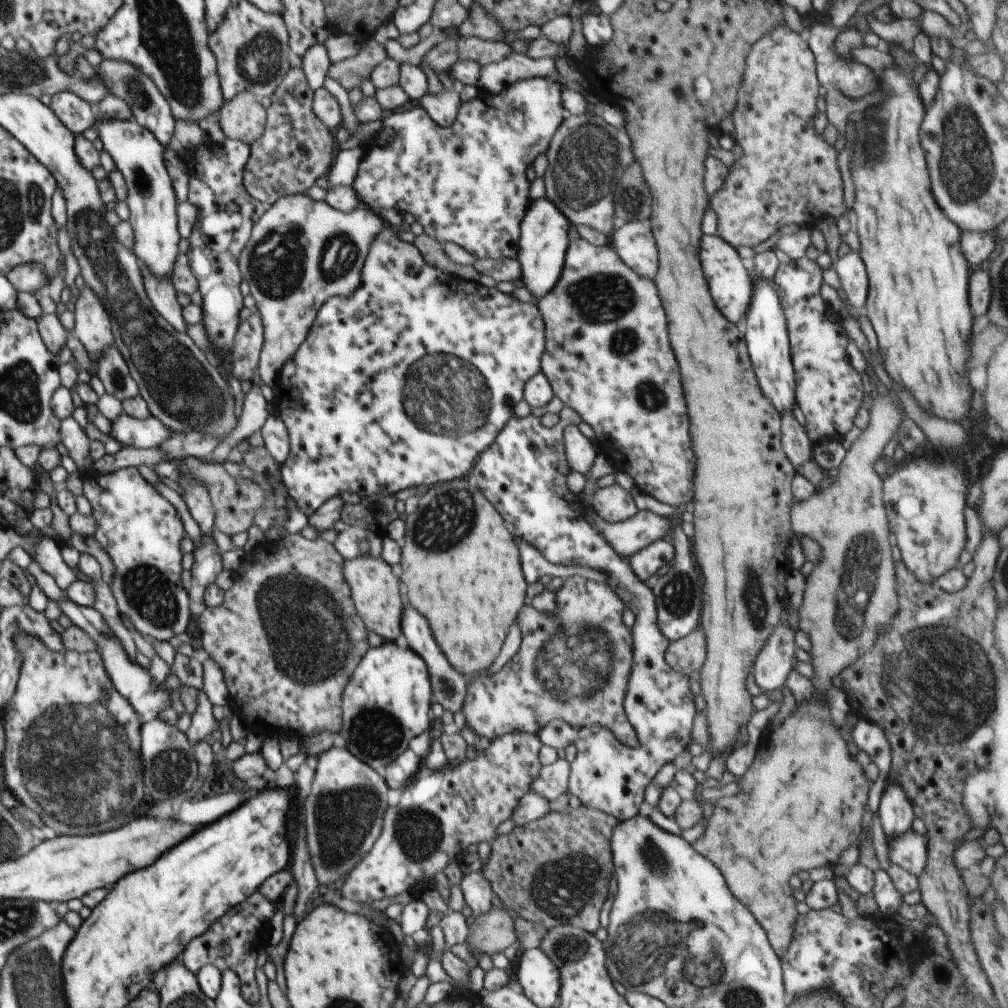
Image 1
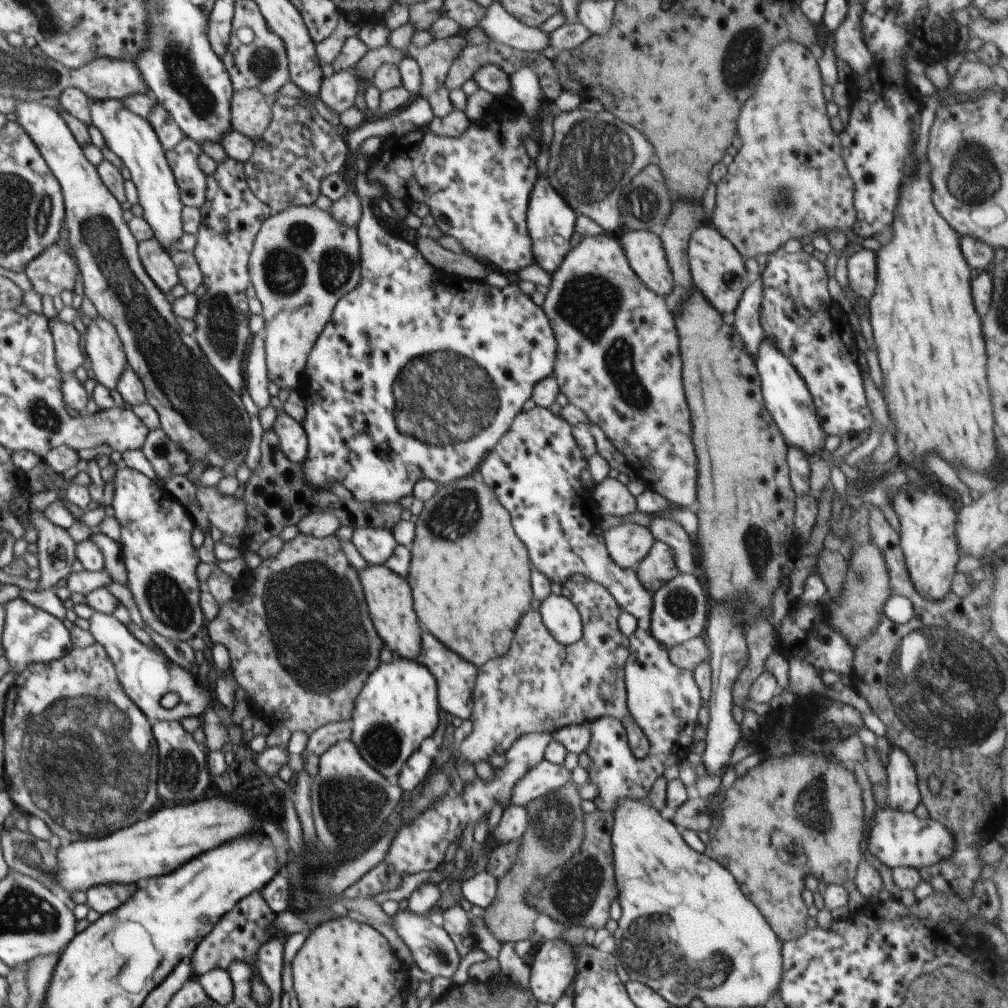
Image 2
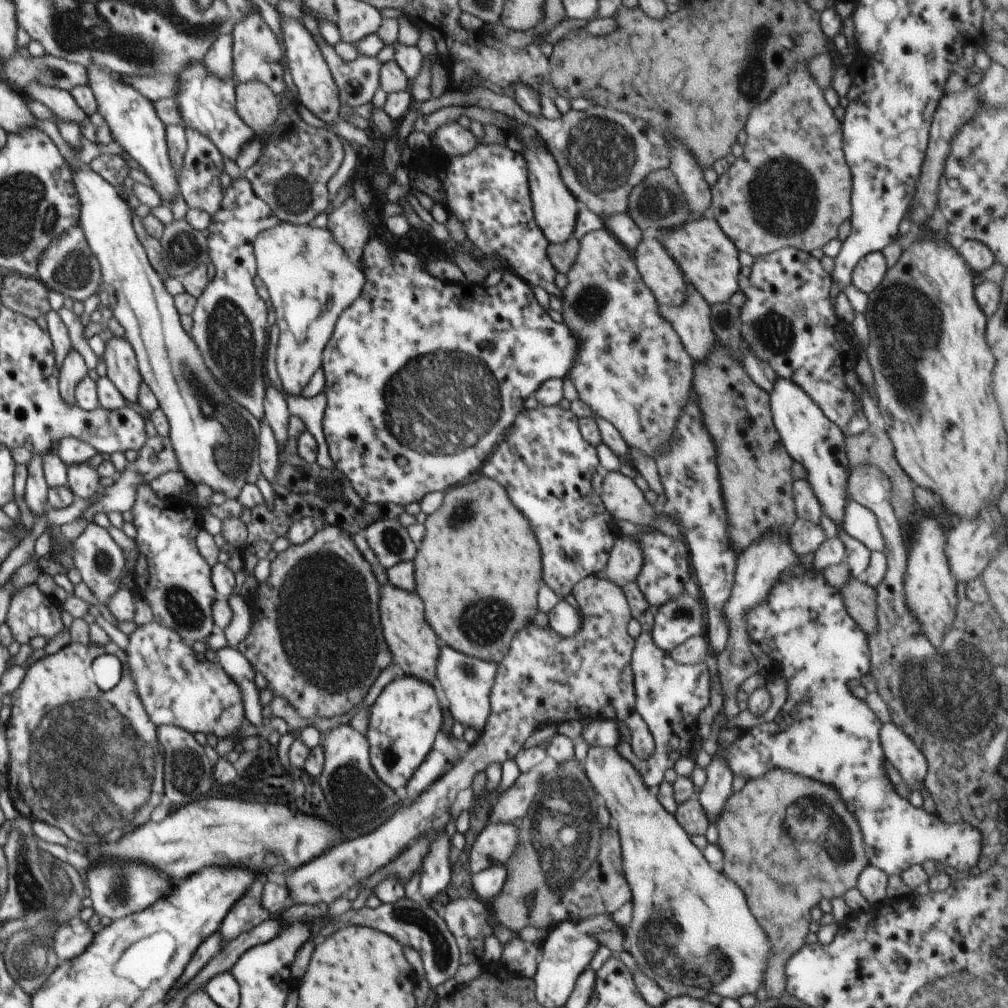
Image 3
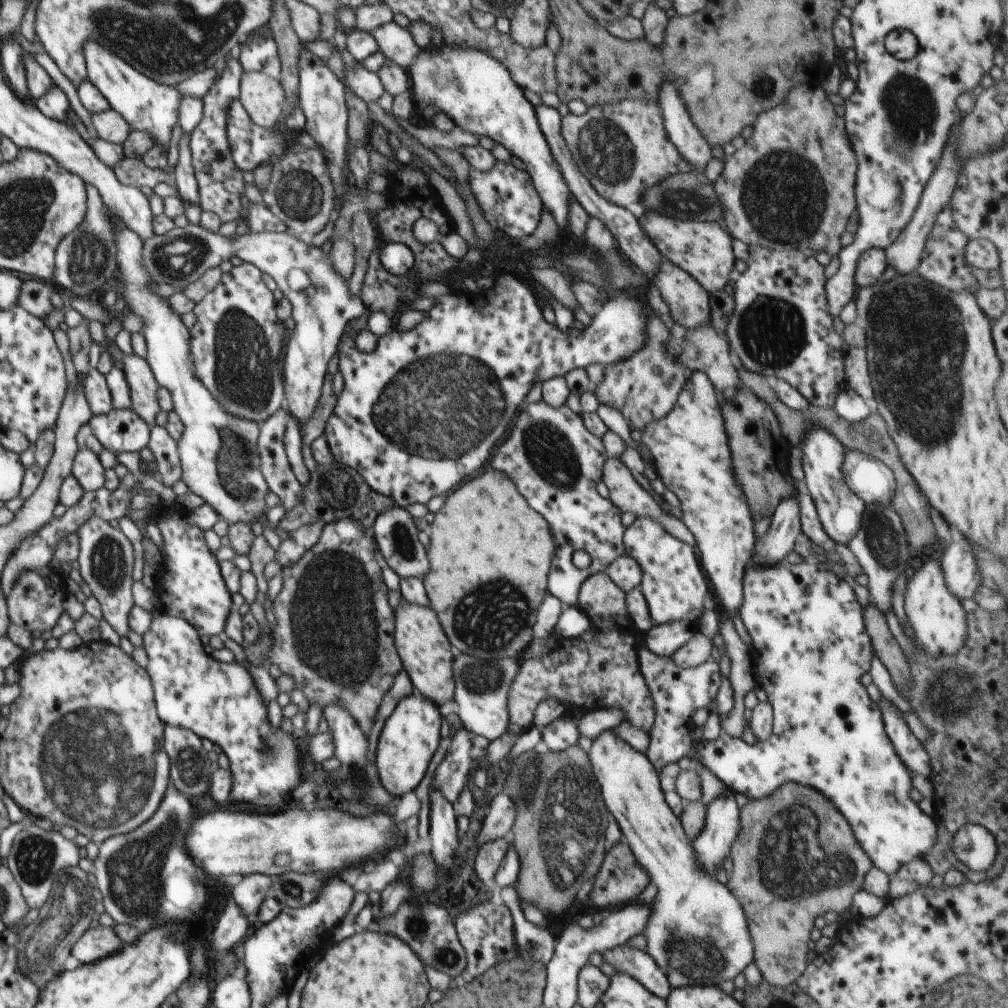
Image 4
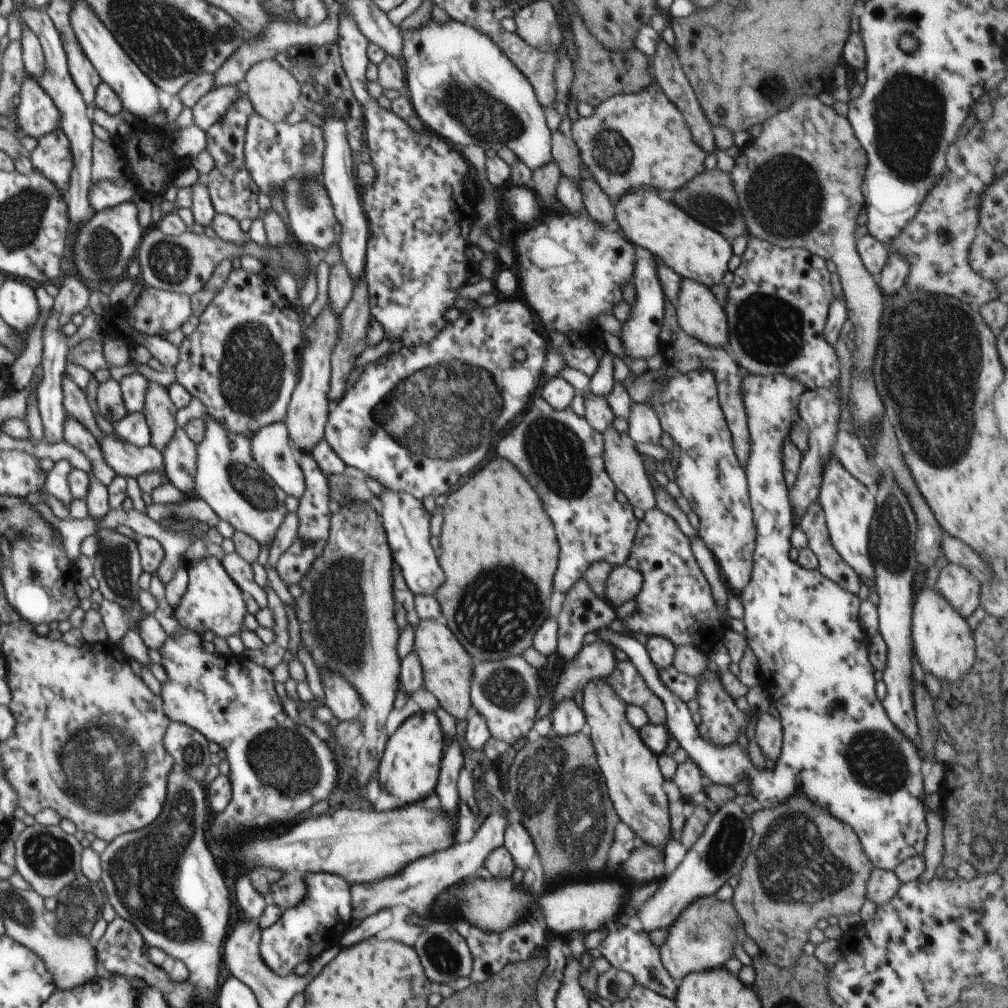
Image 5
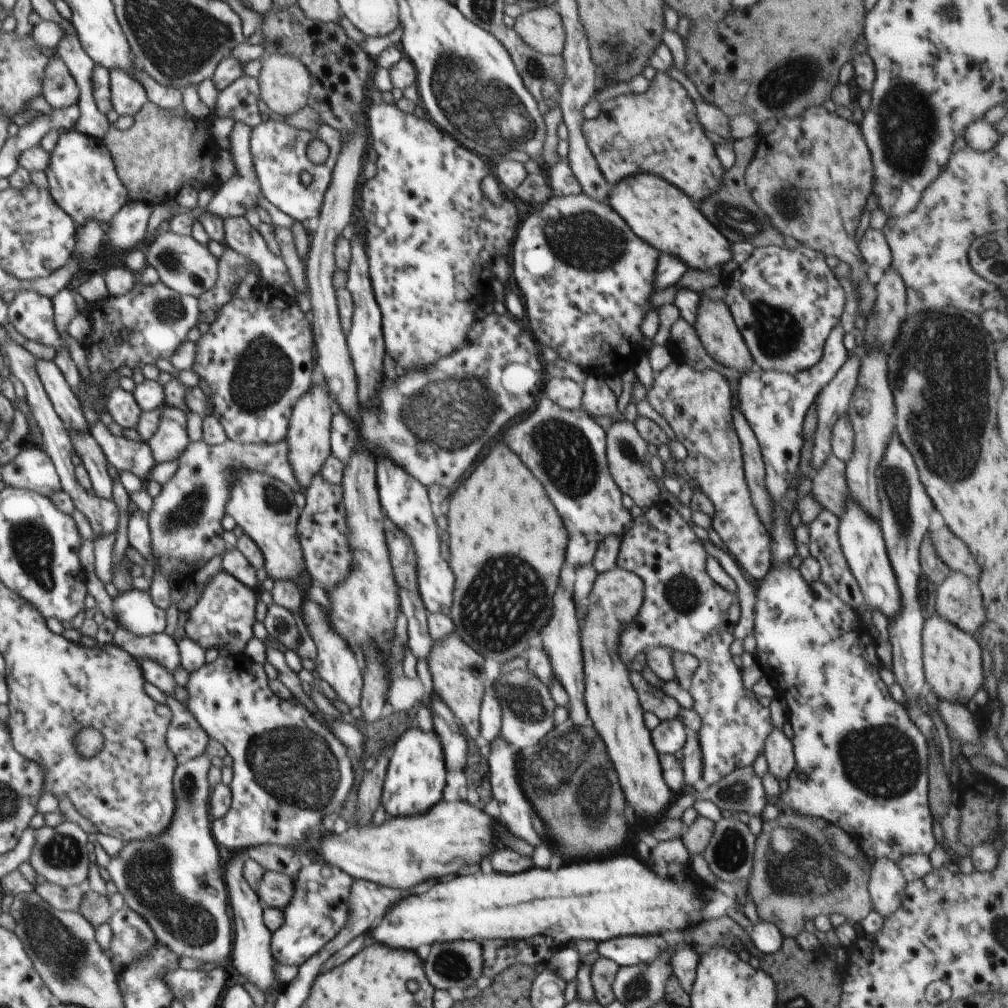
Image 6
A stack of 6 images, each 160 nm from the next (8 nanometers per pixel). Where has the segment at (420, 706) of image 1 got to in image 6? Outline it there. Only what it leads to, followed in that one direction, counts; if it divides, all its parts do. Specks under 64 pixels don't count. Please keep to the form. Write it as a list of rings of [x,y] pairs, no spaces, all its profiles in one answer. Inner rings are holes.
[[[416,726],[408,729],[396,740],[382,792],[382,802],[388,814],[392,816],[423,814],[442,800],[442,792],[446,786],[445,756],[442,744],[436,737],[435,732],[426,733]]]

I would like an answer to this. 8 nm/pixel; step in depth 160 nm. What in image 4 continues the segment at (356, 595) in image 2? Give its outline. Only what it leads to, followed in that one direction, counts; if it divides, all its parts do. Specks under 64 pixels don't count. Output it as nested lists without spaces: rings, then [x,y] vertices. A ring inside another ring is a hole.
[[[352,517],[327,523],[318,542],[295,565],[282,568],[284,587],[272,602],[278,625],[271,632],[273,645],[266,667],[276,664],[282,673],[292,676],[296,688],[308,698],[306,706],[318,703],[324,710],[327,704],[338,703],[346,707],[368,738],[375,716],[403,664],[393,635],[395,612],[388,603],[388,588],[374,557],[377,547],[365,529]]]

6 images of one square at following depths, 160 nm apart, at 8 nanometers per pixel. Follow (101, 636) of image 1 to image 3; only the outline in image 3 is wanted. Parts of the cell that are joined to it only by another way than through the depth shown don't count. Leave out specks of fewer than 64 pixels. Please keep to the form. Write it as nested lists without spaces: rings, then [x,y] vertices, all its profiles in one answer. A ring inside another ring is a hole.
[[[150,621],[145,624],[138,624],[134,632],[129,636],[130,644],[126,651],[128,659],[128,665],[126,668],[131,672],[134,682],[136,683],[136,688],[139,694],[139,697],[144,703],[144,708],[150,717],[150,720],[157,726],[162,727],[166,725],[174,725],[192,734],[196,732],[204,732],[207,734],[215,734],[218,739],[232,739],[237,736],[237,733],[245,732],[244,736],[246,737],[248,733],[252,732],[249,727],[248,721],[244,717],[244,705],[242,705],[242,692],[238,687],[238,684],[224,671],[222,665],[219,662],[210,662],[207,659],[204,661],[198,660],[196,658],[196,653],[192,649],[192,645],[189,645],[186,641],[182,640],[182,637],[174,630],[171,629],[168,625],[162,624],[160,621]]]

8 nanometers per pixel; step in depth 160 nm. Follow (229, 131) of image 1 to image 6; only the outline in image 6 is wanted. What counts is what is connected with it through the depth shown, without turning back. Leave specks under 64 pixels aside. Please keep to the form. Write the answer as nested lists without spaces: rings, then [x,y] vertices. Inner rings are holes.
[[[274,53],[262,62],[260,74],[257,76],[261,90],[261,99],[276,114],[290,116],[307,104],[313,80],[306,65],[291,54]]]

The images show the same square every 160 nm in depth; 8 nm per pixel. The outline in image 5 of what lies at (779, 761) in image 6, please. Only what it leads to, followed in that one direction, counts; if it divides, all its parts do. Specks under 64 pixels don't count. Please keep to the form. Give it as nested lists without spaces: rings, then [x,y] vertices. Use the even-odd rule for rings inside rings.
[[[768,711],[759,713],[754,734],[754,740],[760,746],[764,756],[777,762],[783,747],[783,726],[781,725],[781,720],[770,715]]]

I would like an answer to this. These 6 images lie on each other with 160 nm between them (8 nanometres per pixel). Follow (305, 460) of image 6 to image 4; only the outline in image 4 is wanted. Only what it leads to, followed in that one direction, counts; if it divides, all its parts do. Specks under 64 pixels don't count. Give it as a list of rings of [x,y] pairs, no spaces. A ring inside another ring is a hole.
[[[202,225],[176,226],[165,235],[152,235],[143,241],[141,263],[153,282],[170,284],[182,291],[208,269],[218,267],[222,261],[234,256],[270,274],[277,288],[293,305],[292,316],[296,327],[289,332],[290,338],[282,356],[284,407],[298,424],[306,423],[317,410],[328,362],[339,350],[339,344],[345,338],[345,328],[350,320],[360,318],[367,308],[360,297],[349,293],[347,282],[334,270],[329,256],[323,254],[320,248],[312,247],[308,239],[298,238],[289,230],[285,233],[249,232],[229,237],[210,232]]]

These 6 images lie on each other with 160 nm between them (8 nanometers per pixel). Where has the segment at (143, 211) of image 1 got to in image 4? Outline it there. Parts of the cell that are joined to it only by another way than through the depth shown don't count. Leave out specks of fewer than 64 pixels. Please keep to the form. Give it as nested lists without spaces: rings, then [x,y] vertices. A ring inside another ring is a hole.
[[[86,40],[83,46],[87,78],[100,90],[112,109],[124,117],[131,130],[150,132],[156,138],[156,145],[169,148],[172,128],[179,117],[179,106],[183,94],[172,85],[159,85],[132,68],[125,60],[110,52],[95,40]]]

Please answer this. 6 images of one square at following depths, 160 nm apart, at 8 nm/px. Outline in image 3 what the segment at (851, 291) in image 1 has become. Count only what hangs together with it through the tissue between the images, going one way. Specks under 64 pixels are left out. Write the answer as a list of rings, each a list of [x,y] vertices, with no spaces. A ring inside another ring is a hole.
[[[872,251],[855,264],[851,274],[853,285],[869,295],[882,282],[886,270],[888,268],[886,268],[886,260],[882,256],[882,251]]]

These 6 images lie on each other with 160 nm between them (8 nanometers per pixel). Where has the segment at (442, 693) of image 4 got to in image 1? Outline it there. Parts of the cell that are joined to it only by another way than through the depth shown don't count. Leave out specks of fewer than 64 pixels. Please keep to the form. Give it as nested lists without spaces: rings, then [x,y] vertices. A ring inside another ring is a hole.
[[[358,557],[348,559],[343,566],[343,575],[351,588],[357,613],[361,616],[362,622],[368,631],[378,633],[383,639],[392,643],[401,643],[402,634],[401,622],[404,604],[403,584],[394,575],[392,568],[380,557]]]

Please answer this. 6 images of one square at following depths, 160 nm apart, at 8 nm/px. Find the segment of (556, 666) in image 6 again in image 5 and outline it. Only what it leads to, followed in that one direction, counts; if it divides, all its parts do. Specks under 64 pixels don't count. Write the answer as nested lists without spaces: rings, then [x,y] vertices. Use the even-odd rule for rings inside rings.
[[[573,698],[559,700],[550,717],[556,736],[578,734],[584,728],[584,724],[587,724],[583,707],[578,706]]]

